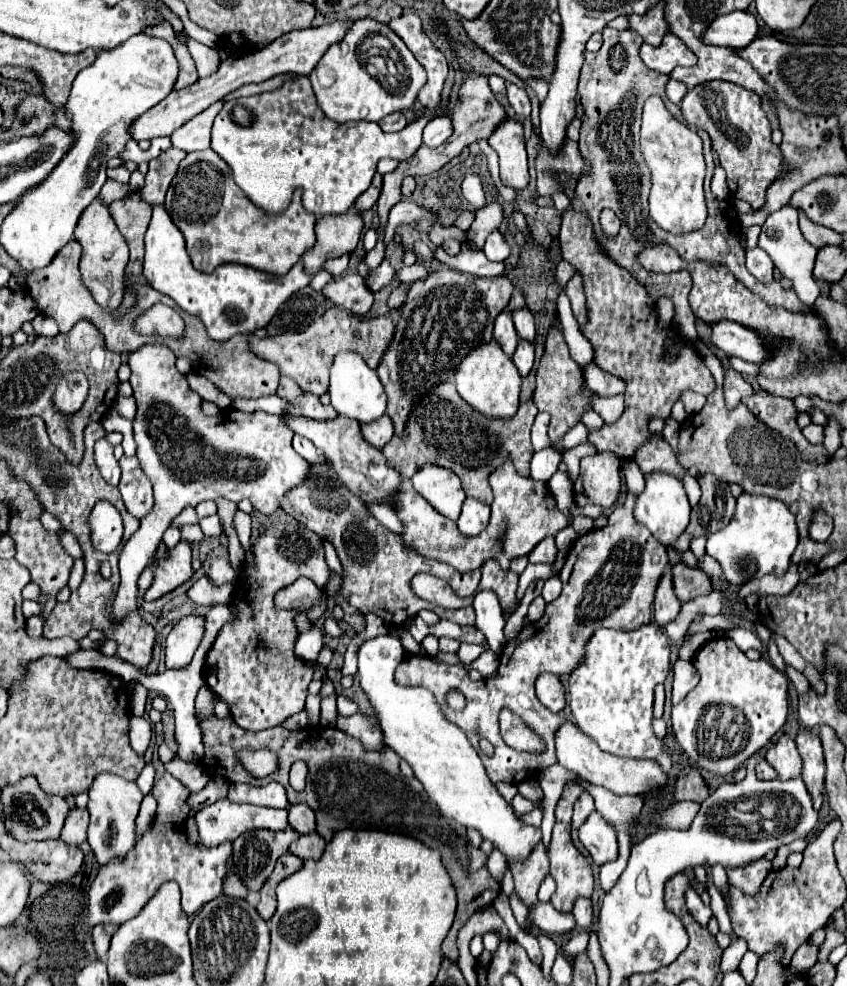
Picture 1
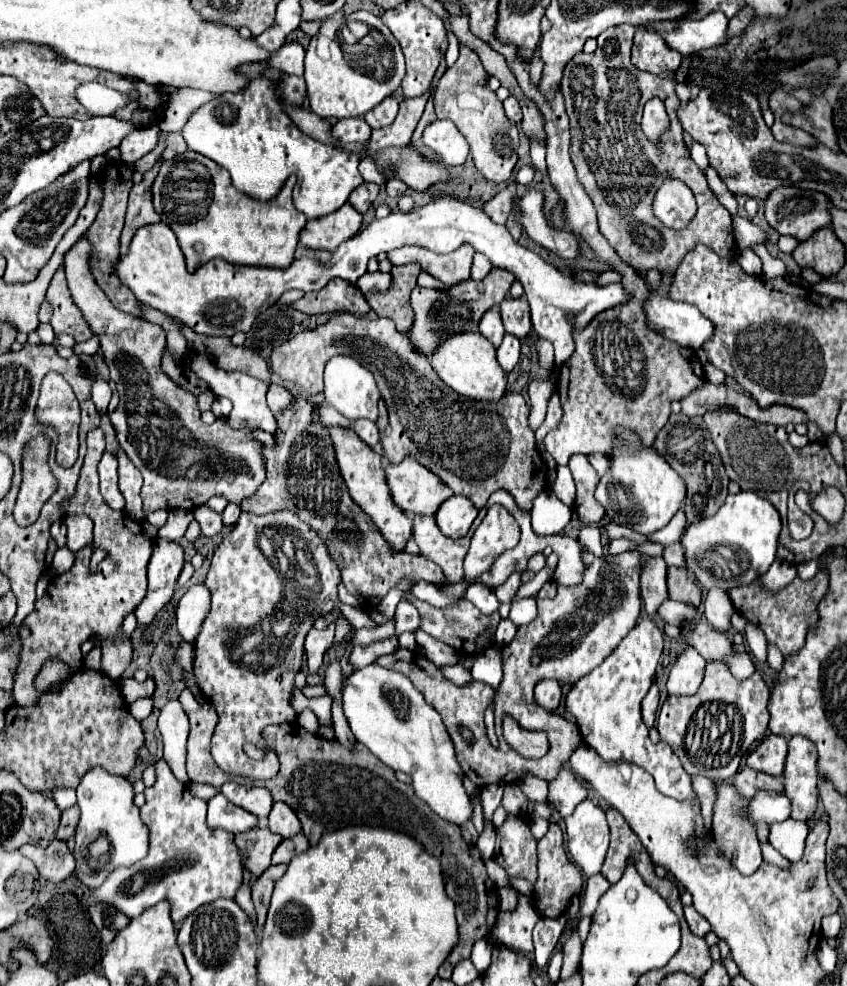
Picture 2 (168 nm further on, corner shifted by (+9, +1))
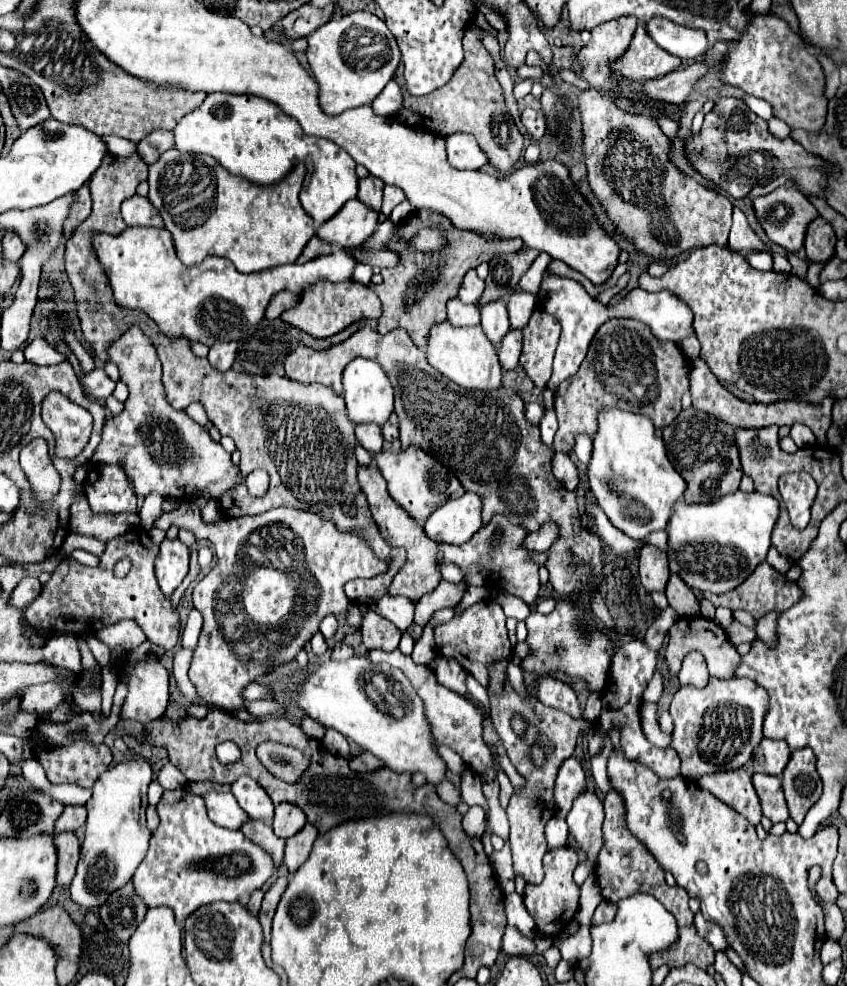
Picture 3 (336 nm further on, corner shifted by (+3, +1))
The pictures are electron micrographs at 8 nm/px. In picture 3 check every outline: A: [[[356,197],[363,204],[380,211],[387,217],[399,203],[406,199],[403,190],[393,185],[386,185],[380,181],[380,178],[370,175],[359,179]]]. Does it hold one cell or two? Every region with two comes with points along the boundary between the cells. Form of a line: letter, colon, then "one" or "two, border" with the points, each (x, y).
A: two, border (386, 185), (383, 188), (380, 210)

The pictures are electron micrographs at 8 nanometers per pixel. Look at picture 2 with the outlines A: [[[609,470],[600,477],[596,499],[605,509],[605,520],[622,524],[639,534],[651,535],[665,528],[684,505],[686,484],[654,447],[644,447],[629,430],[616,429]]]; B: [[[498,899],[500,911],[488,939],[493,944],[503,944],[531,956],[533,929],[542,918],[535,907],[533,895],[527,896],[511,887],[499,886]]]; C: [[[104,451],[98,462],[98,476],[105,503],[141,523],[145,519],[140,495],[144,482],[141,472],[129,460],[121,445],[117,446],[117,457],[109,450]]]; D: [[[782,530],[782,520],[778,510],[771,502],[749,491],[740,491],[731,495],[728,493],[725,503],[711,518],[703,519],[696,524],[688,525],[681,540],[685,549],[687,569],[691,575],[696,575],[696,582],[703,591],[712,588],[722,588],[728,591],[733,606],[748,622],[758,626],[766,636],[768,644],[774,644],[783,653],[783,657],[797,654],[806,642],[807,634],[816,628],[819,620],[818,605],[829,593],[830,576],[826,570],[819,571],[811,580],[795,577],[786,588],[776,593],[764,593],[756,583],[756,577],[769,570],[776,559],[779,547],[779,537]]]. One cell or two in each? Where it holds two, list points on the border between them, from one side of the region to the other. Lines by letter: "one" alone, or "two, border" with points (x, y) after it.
A: one
B: two, border (517, 892), (513, 908), (500, 911)
C: two, border (116, 457), (117, 487), (124, 500), (122, 510)
D: two, border (755, 581), (741, 586), (727, 590)

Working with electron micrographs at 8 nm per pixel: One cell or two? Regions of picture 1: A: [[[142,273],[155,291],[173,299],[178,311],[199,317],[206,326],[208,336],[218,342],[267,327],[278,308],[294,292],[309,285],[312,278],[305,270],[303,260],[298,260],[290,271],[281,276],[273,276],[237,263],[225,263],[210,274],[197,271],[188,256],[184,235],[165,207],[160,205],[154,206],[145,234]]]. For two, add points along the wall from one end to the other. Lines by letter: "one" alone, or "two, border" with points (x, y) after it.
A: one

